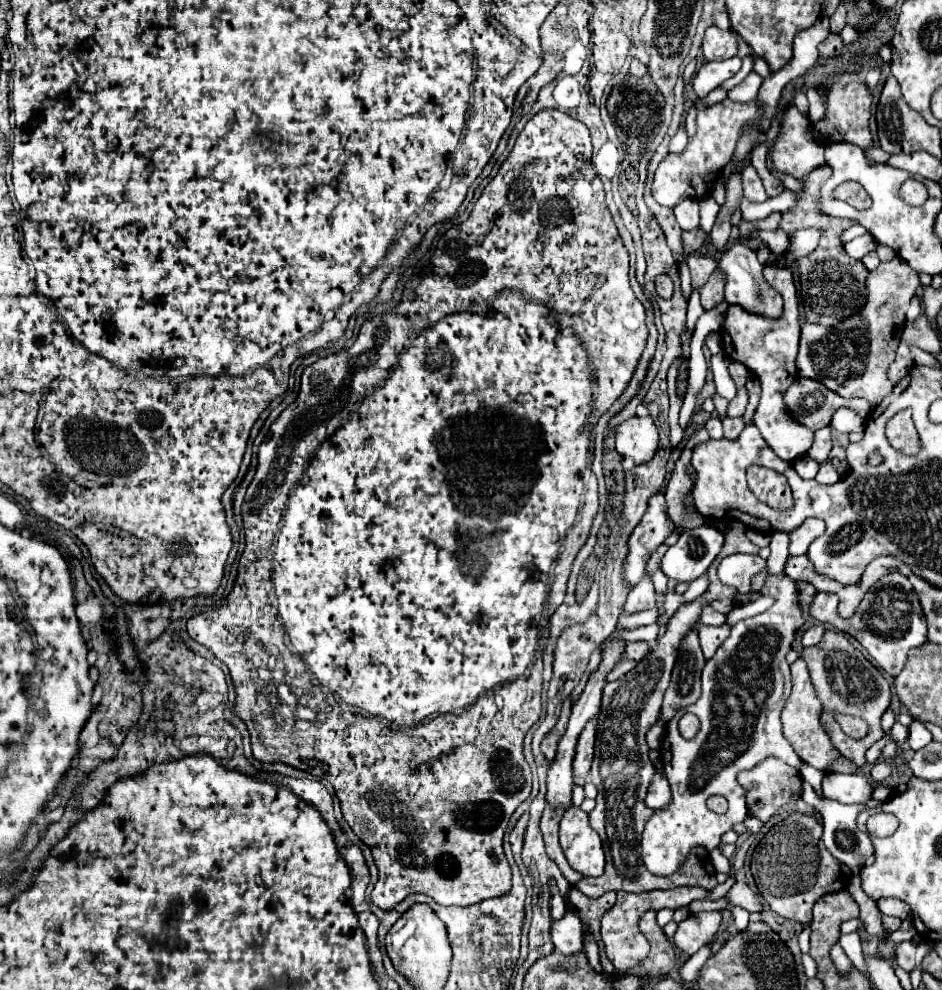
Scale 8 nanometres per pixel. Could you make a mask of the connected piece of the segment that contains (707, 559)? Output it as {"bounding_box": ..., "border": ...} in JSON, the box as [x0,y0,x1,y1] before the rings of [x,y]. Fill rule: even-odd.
{"bounding_box":[662,525,724,583],"border":[[[702,525],[684,531],[680,539],[662,557],[662,571],[668,579],[690,583],[706,573],[724,543],[724,535],[712,527]]]}

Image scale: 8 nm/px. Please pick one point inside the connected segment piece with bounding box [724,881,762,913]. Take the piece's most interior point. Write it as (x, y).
(741, 895)

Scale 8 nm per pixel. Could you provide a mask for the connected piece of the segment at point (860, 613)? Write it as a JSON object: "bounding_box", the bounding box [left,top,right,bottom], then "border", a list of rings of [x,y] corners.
{"bounding_box":[808,573,926,677],"border":[[[888,573],[884,579],[878,579],[860,601],[856,613],[848,619],[838,615],[838,597],[830,593],[816,593],[808,613],[814,621],[828,623],[838,631],[852,635],[892,677],[902,671],[908,651],[920,647],[926,641],[926,619],[922,615],[922,607],[912,589],[912,583],[902,573]]]}

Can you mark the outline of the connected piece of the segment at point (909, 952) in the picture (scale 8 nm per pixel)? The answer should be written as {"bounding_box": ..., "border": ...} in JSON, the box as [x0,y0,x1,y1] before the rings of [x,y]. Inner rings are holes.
{"bounding_box":[896,941,916,973],"border":[[[910,941],[900,943],[898,949],[896,949],[896,963],[898,963],[904,971],[910,973],[912,967],[916,967],[916,959],[914,959],[914,955],[916,955],[916,949],[914,949],[914,945],[912,945]]]}

